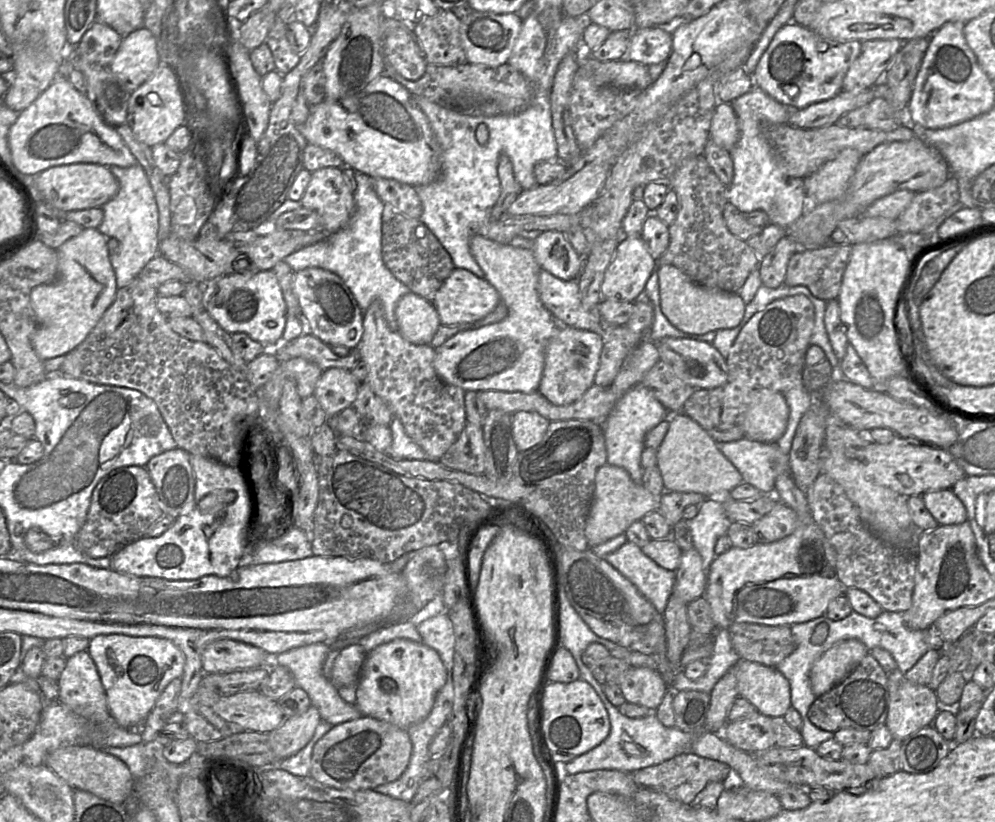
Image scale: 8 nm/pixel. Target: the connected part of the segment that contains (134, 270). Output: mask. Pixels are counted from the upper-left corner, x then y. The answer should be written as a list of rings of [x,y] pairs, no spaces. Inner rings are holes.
[[[137,163],[130,167],[106,166],[118,181],[116,195],[105,203],[103,221],[97,228],[106,238],[115,238],[119,245],[109,256],[115,272],[117,288],[123,288],[159,254],[159,211],[155,195],[144,169]]]

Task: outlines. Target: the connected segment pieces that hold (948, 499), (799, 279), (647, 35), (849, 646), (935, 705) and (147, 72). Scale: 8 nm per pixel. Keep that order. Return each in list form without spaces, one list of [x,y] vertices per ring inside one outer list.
[[[951,488],[921,495],[933,517],[941,525],[960,524],[968,520],[966,507]]]
[[[848,244],[799,249],[789,261],[784,283],[806,286],[825,301],[838,299],[851,250]]]
[[[651,27],[632,30],[626,58],[647,66],[667,62],[672,52],[670,27]]]
[[[857,639],[842,640],[824,652],[810,670],[810,683],[818,698],[845,679],[869,653]]]
[[[899,668],[887,673],[887,681],[888,712],[886,726],[893,738],[903,741],[918,730],[931,726],[941,706],[935,691],[927,685],[910,682]]]
[[[145,27],[122,36],[121,45],[109,65],[129,93],[145,83],[161,63],[161,49],[154,35]]]

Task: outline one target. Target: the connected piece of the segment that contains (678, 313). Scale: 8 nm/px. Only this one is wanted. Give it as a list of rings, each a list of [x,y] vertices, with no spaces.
[[[662,265],[658,270],[662,311],[679,330],[702,335],[710,331],[735,328],[742,321],[746,304],[739,293],[703,287],[673,265]]]

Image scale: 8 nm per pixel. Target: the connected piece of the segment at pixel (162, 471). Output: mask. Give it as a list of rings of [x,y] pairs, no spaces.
[[[174,448],[152,457],[145,466],[164,516],[179,517],[196,507],[195,476],[189,456],[185,450]]]

